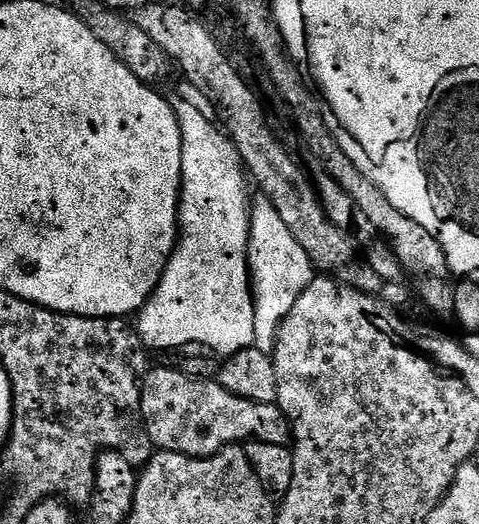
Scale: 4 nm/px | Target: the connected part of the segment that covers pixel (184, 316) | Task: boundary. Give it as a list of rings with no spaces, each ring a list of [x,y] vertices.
[[[177,96],[169,99],[182,141],[182,195],[178,197],[178,243],[168,260],[154,295],[136,315],[136,329],[143,347],[177,352],[182,344],[193,341],[208,344],[220,356],[251,349],[256,336],[256,312],[250,277],[250,207],[251,187],[234,141],[216,125],[215,119],[203,116],[195,106]]]

